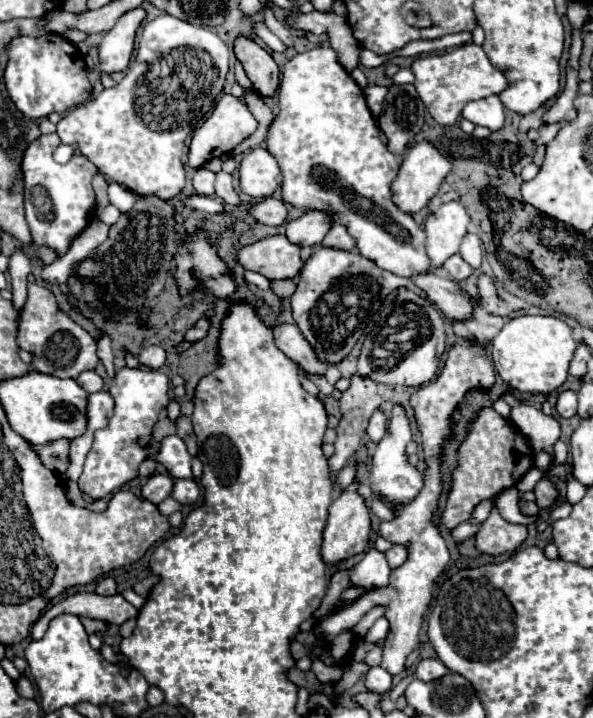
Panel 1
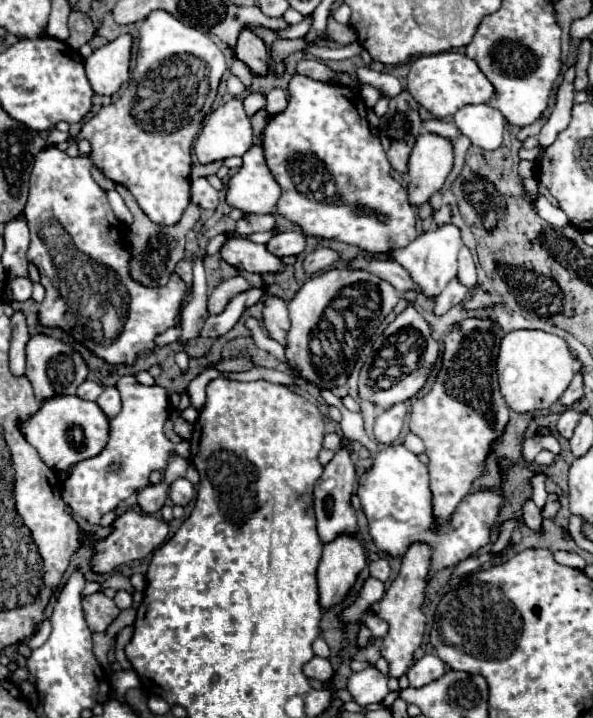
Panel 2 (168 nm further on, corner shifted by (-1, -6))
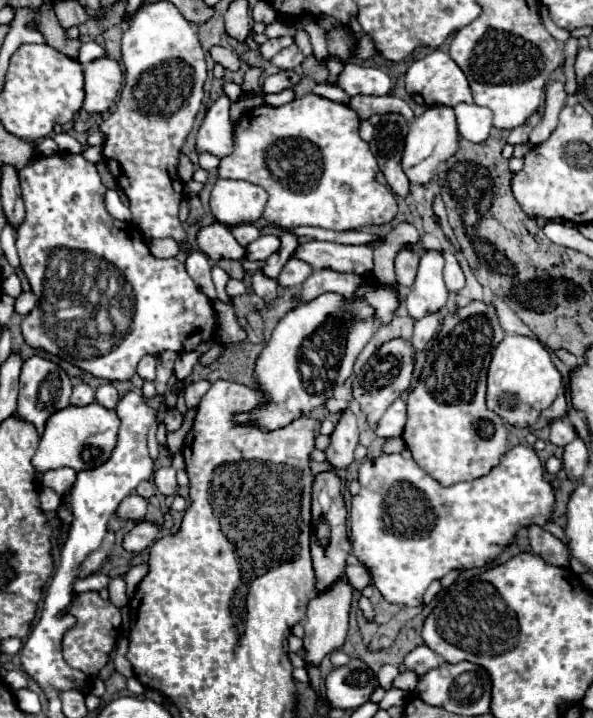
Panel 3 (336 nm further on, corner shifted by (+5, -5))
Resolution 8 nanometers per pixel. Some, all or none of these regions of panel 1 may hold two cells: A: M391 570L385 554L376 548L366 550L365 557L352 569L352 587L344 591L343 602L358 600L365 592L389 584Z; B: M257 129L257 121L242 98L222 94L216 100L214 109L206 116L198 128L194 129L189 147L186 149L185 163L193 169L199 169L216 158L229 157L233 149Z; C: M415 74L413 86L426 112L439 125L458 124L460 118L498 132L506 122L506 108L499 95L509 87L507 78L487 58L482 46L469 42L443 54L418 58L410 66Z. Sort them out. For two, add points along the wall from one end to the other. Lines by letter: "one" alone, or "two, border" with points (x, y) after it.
A: one
B: one
C: two, border (498, 96), (490, 94), (483, 98), (471, 100), (462, 109), (462, 117)

